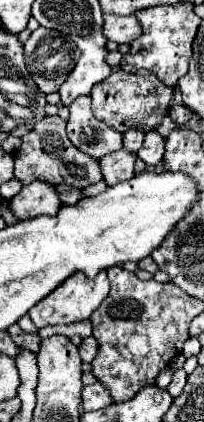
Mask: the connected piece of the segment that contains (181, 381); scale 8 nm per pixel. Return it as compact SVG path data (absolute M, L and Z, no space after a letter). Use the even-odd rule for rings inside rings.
M179 368L179 370L173 374L171 384L167 386L167 390L169 390L169 394L171 394L173 398L177 398L177 396L181 394L181 390L183 390L183 386L185 386L185 378L187 378L187 374L185 374L183 368Z

